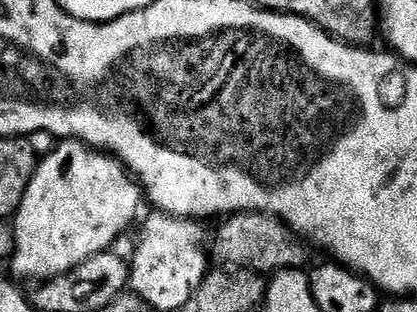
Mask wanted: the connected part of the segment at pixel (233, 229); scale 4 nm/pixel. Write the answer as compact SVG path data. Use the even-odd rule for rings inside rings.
M240 212L229 218L223 219L218 228L218 233L213 233L214 256L218 259L219 265L231 270L244 268L259 274L273 274L285 268L305 269L311 263L310 252L307 241L299 236L293 228L290 228L277 216L270 215L269 212Z

